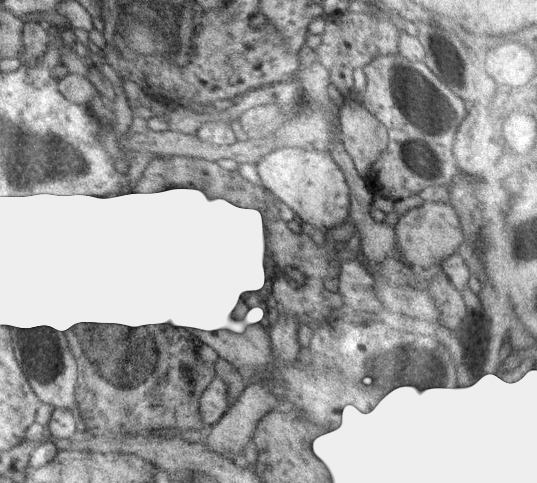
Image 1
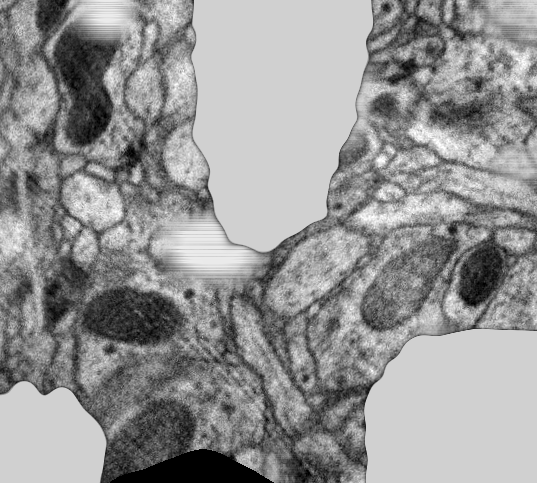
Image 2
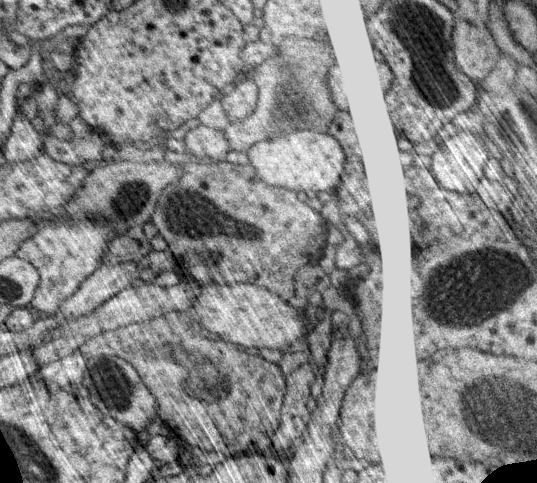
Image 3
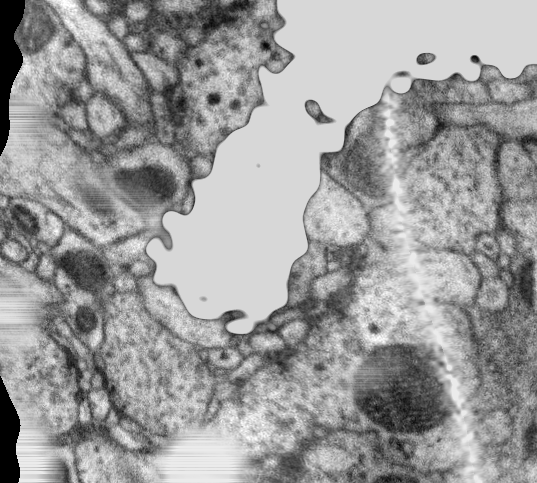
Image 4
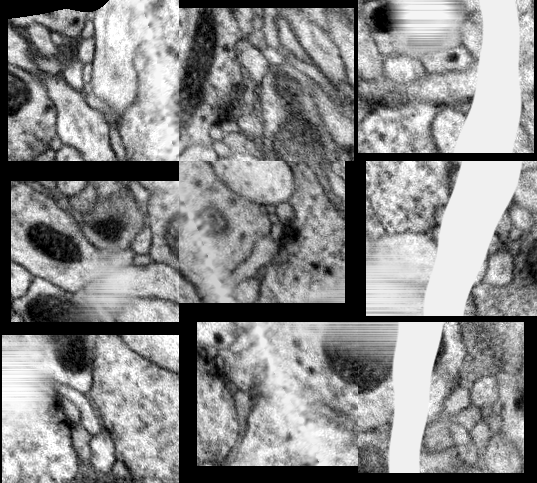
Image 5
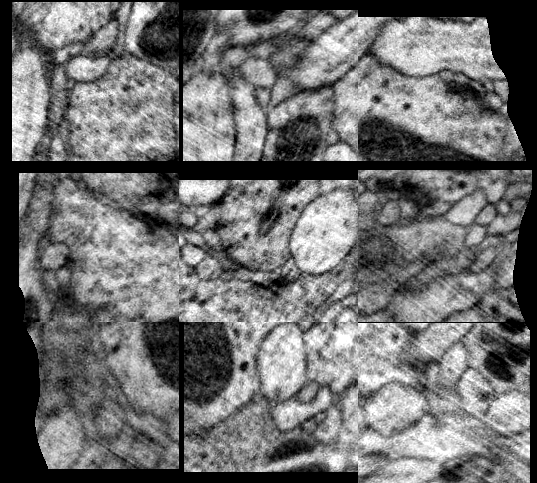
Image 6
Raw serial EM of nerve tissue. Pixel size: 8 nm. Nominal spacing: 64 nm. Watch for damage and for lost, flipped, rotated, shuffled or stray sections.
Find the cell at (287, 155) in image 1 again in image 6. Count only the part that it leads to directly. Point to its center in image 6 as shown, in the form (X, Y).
(321, 237)

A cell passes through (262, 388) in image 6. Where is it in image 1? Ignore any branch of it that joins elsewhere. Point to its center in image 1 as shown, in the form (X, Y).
(426, 235)

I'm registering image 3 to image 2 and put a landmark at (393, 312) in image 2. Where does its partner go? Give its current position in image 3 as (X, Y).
(206, 391)

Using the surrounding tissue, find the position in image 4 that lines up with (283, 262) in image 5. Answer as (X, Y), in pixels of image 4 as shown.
(339, 302)

